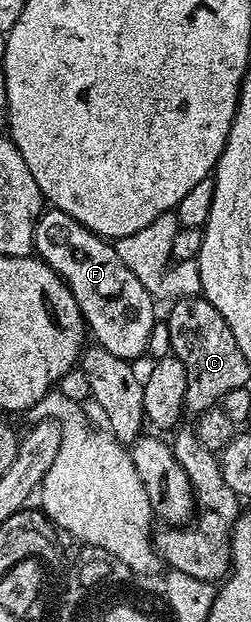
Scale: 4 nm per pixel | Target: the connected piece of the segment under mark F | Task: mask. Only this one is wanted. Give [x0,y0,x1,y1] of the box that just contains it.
[33,207,155,363]

